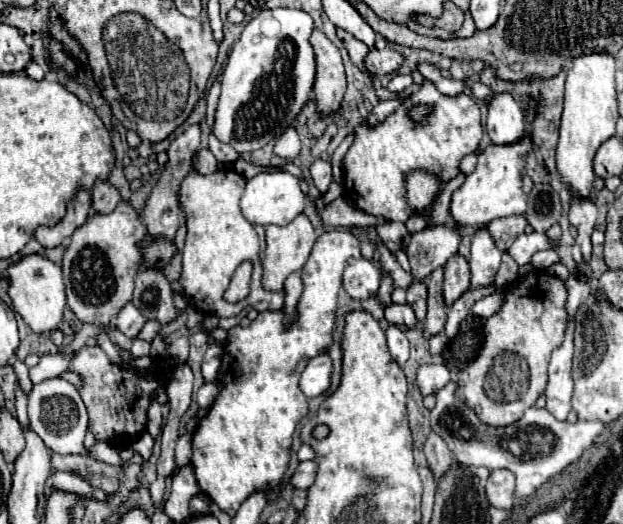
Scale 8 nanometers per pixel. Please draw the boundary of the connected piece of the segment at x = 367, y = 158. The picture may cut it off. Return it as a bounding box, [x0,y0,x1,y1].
[343,81,483,253]

